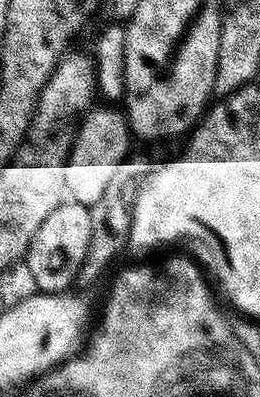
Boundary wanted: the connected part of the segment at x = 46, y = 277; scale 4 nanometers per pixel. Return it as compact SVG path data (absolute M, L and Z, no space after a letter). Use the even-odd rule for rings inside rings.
M62 203L47 219L43 219L43 227L35 231L35 239L31 239L27 262L34 275L38 290L42 293L64 293L74 280L78 280L81 264L87 255L87 247L91 243L91 215L86 206L74 203Z

